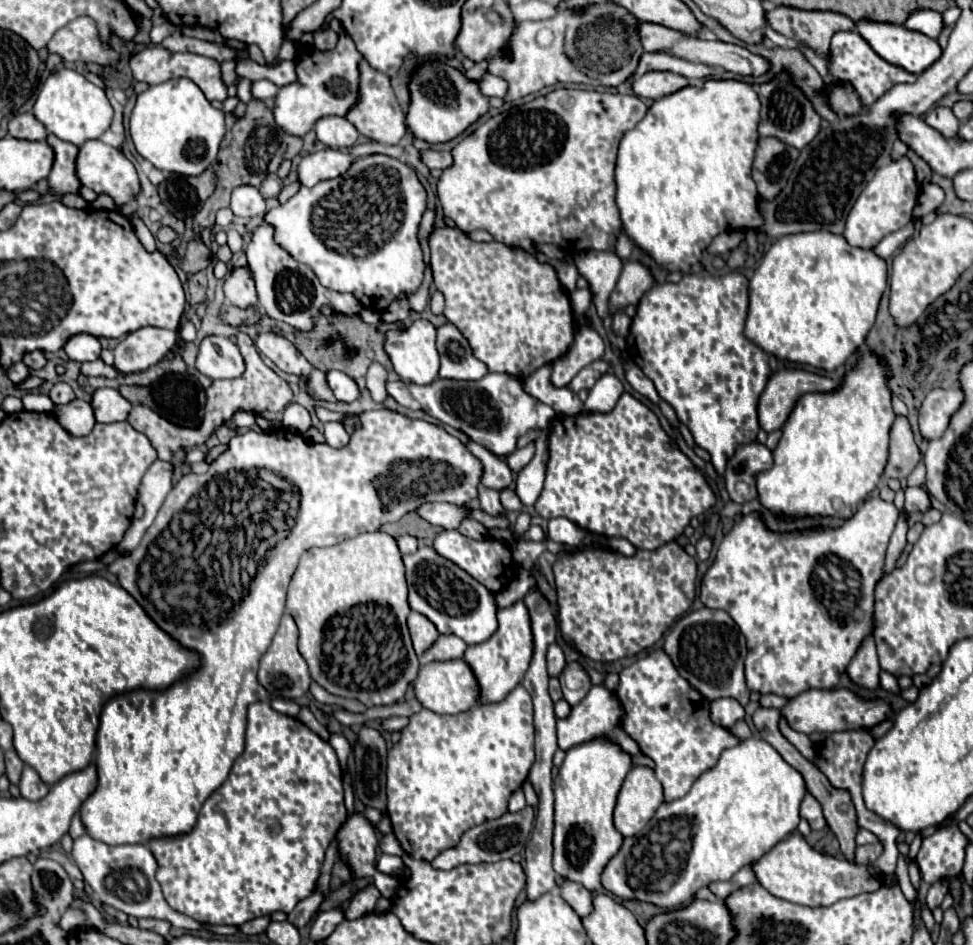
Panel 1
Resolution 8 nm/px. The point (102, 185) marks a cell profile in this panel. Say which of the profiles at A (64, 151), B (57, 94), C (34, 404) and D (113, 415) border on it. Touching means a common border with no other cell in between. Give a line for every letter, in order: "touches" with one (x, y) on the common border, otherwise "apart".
A: touches (76, 168)
B: touches (90, 139)
C: apart
D: apart

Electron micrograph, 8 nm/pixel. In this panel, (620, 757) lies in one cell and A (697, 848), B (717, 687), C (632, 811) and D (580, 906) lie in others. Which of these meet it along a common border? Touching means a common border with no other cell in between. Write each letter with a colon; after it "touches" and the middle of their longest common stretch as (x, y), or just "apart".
A: touches (607, 863)
B: apart
C: touches (615, 803)
D: touches (580, 886)

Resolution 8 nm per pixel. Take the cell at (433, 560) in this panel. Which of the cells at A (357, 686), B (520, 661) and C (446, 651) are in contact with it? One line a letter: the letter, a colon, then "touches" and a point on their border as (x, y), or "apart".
A: touches (406, 583)
B: touches (492, 634)
C: touches (457, 636)

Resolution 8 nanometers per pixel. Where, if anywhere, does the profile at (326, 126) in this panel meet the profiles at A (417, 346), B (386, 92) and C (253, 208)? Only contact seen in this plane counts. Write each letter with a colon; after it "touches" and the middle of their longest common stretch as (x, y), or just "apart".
A: apart
B: touches (353, 125)
C: apart

